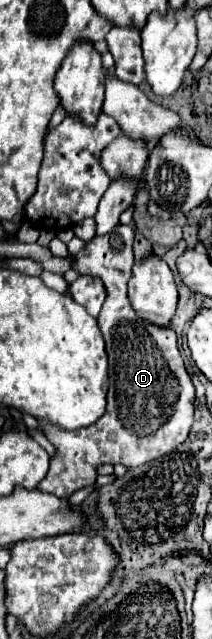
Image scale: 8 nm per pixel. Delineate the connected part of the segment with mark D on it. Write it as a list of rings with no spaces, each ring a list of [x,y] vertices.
[[[117,224],[107,236],[99,236],[99,240],[93,238],[73,256],[75,270],[99,276],[107,288],[107,300],[97,318],[109,354],[107,412],[99,418],[99,424],[79,428],[79,432],[63,432],[61,428],[51,428],[51,424],[41,424],[43,434],[57,448],[57,454],[51,458],[47,476],[37,484],[39,492],[69,498],[73,492],[95,484],[95,468],[99,464],[123,464],[125,468],[143,466],[149,460],[173,452],[187,438],[193,424],[195,388],[179,354],[175,332],[139,320],[127,300],[133,240],[133,226]]]

